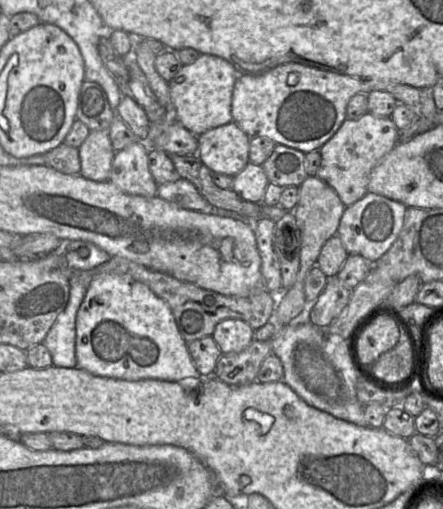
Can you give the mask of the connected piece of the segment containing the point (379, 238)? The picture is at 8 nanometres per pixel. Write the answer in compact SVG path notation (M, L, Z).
M367 192L361 199L345 208L336 235L349 254L362 256L372 266L396 241L404 223L407 208L384 196Z

